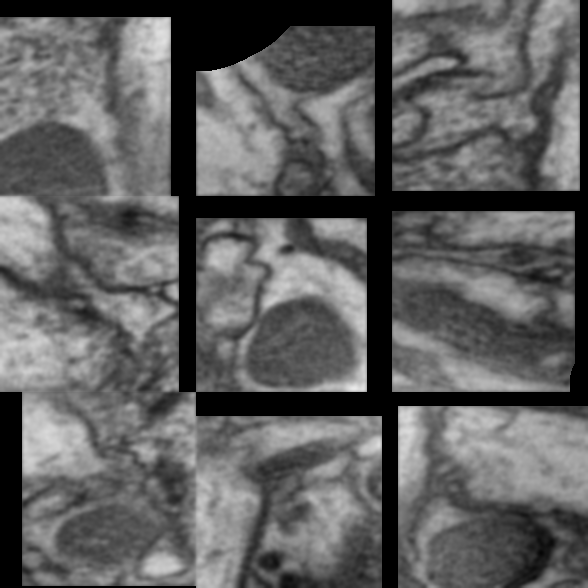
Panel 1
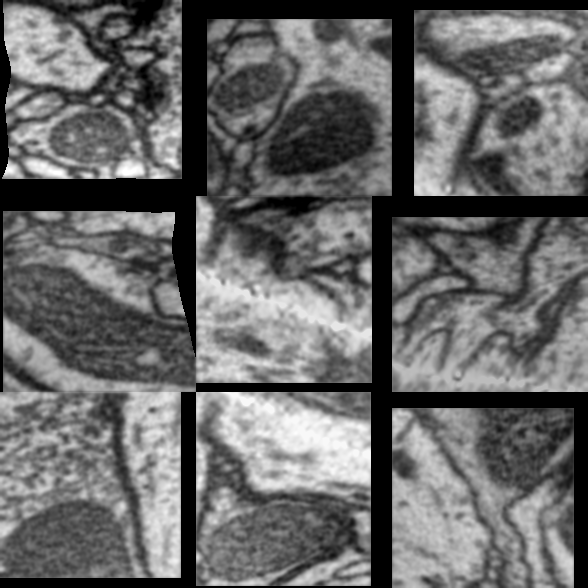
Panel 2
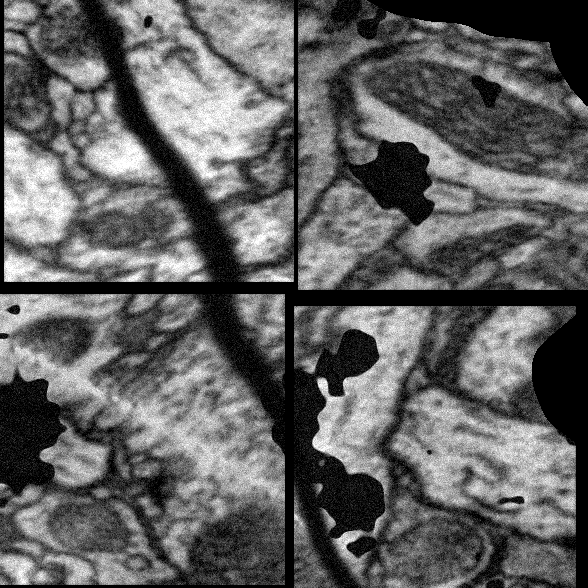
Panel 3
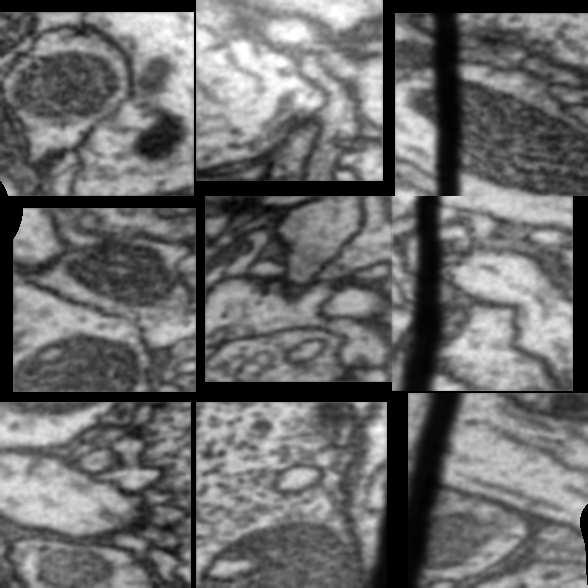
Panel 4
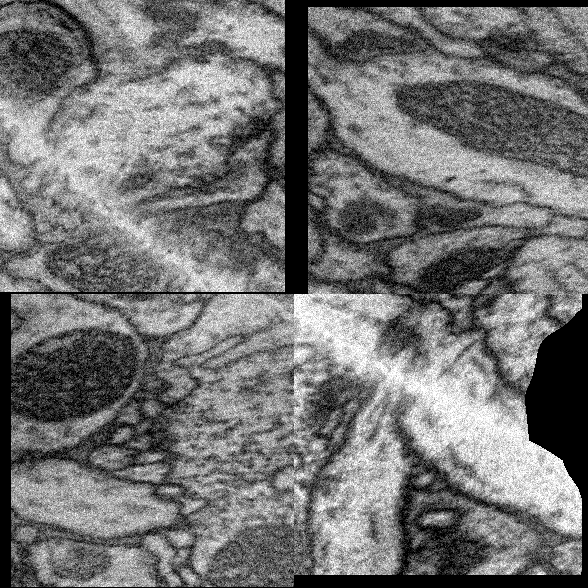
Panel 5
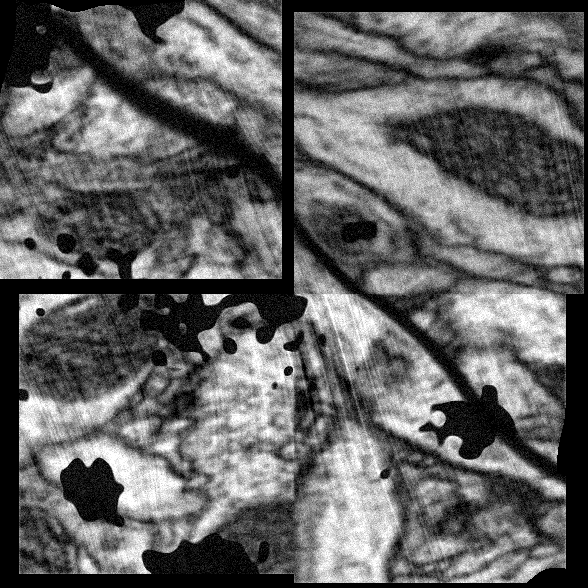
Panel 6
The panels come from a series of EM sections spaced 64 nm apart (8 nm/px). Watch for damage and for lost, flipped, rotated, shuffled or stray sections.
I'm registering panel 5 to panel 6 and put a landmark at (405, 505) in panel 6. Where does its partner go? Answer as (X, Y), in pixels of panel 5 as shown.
(403, 538)

